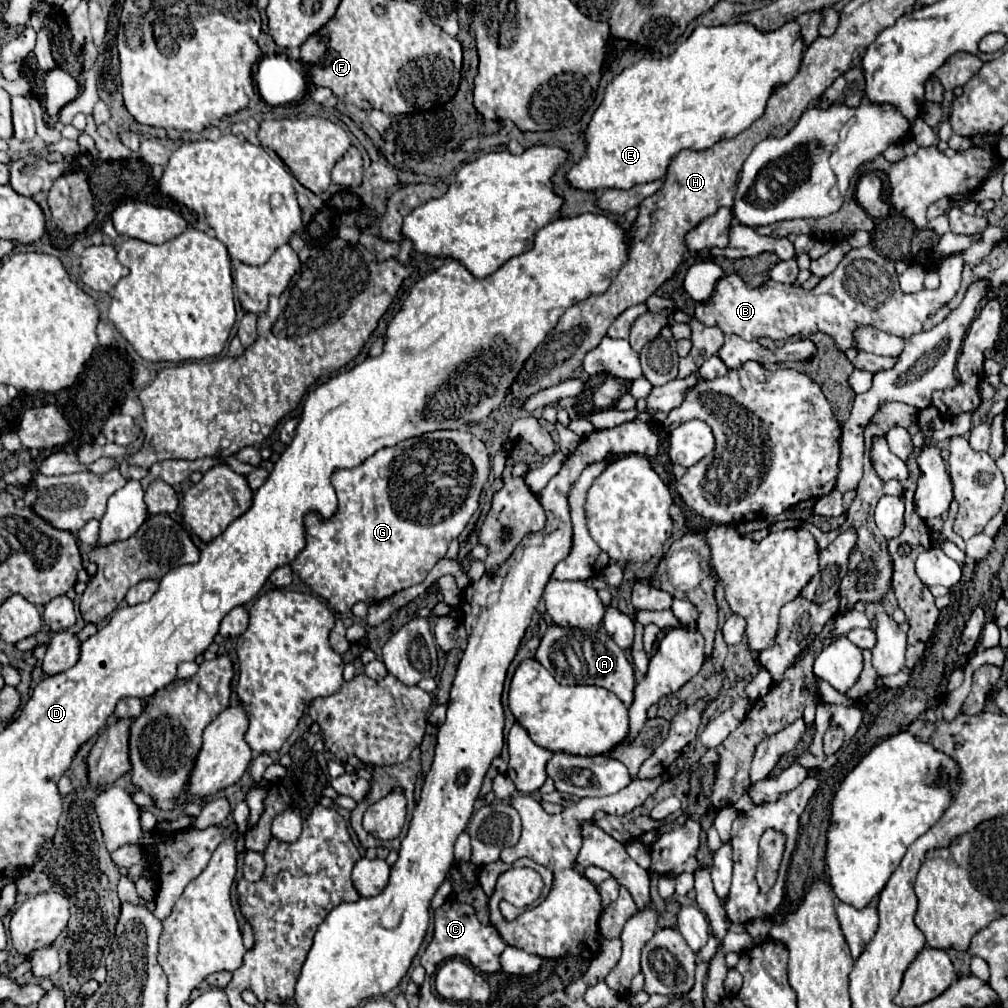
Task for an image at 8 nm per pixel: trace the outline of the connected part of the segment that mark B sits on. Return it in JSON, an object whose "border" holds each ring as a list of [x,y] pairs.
{"border":[[[864,246],[864,248],[852,248],[844,258],[842,262],[838,264],[838,268],[820,280],[820,284],[814,288],[814,290],[804,290],[802,286],[798,284],[780,284],[780,282],[774,282],[774,280],[768,280],[764,286],[760,288],[748,288],[742,278],[738,274],[730,274],[730,276],[724,276],[708,302],[702,302],[696,306],[696,314],[694,318],[704,322],[706,326],[718,326],[724,334],[738,334],[742,336],[744,340],[758,340],[762,336],[770,336],[774,340],[780,340],[780,338],[790,338],[790,336],[796,336],[796,334],[812,334],[812,332],[826,332],[830,334],[838,348],[842,350],[848,350],[854,346],[854,338],[852,338],[852,332],[856,326],[864,326],[864,324],[870,324],[870,326],[876,326],[888,334],[894,334],[894,336],[900,336],[900,338],[910,338],[914,336],[916,332],[922,330],[922,324],[928,316],[932,316],[942,304],[946,304],[960,288],[960,274],[962,274],[962,266],[964,266],[964,254],[962,252],[956,252],[956,254],[950,254],[948,258],[942,260],[942,286],[938,290],[920,290],[916,294],[904,294],[900,290],[900,284],[898,284],[898,274],[894,270],[894,264],[890,260],[886,260],[884,256],[878,256],[874,252],[872,246]]]}

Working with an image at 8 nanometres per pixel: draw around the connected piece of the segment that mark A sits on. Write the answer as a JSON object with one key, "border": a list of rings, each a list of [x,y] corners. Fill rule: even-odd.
{"border":[[[548,626],[542,636],[542,642],[536,650],[536,660],[550,672],[560,684],[594,684],[614,692],[626,706],[634,702],[634,664],[628,660],[628,654],[608,636],[604,628],[598,630],[578,630],[578,628],[562,628]],[[572,650],[578,656],[572,660]]]}

